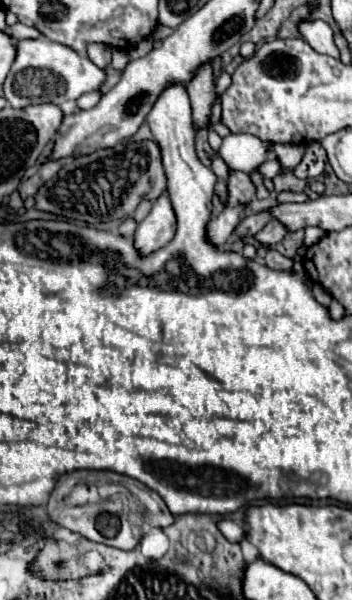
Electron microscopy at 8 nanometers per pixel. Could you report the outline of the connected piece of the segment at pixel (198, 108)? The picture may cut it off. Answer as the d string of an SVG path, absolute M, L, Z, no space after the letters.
M206 62L206 66L198 66L198 74L194 74L194 78L190 78L190 86L186 86L192 100L192 118L196 130L210 124L212 108L216 102L216 80L218 76L212 62Z

